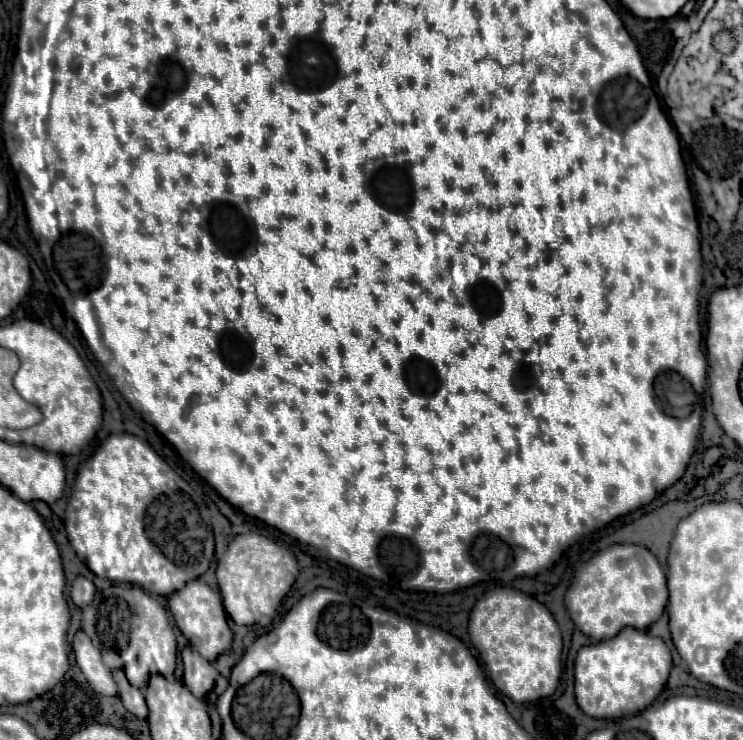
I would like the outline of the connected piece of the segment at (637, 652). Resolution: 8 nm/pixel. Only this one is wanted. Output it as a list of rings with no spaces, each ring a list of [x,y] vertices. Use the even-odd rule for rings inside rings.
[[[624,627],[616,637],[586,645],[574,663],[574,695],[578,707],[594,719],[618,719],[646,709],[668,681],[672,657],[660,637]]]

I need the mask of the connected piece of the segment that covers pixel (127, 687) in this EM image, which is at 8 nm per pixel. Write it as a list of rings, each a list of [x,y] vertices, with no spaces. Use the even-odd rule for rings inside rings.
[[[116,669],[116,671],[114,671],[114,681],[116,681],[116,685],[118,685],[118,697],[122,699],[124,707],[126,707],[132,715],[136,715],[136,717],[140,717],[140,719],[146,719],[148,709],[146,709],[146,703],[144,703],[144,695],[142,695],[136,687],[132,687],[132,685],[128,683],[128,679],[126,679],[126,675],[124,675],[122,669]]]

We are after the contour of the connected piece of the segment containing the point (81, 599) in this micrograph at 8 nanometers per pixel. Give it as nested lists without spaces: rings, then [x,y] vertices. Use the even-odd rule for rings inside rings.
[[[76,577],[72,583],[72,591],[70,591],[70,599],[76,607],[84,607],[92,601],[94,597],[94,583],[88,581],[86,577]]]

